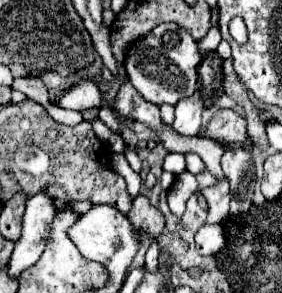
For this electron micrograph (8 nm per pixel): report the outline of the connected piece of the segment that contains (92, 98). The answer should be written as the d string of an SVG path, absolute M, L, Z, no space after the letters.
M80 80L80 84L74 84L58 100L50 100L50 102L60 108L70 108L80 112L90 108L102 108L100 92L92 80Z

